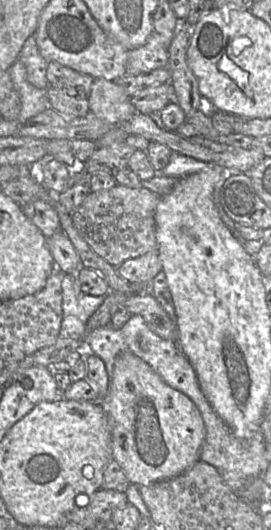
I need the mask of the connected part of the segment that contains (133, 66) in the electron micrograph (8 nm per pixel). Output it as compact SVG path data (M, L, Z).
M153 31L144 45L128 51L126 74L139 76L154 69L168 66L170 42Z

